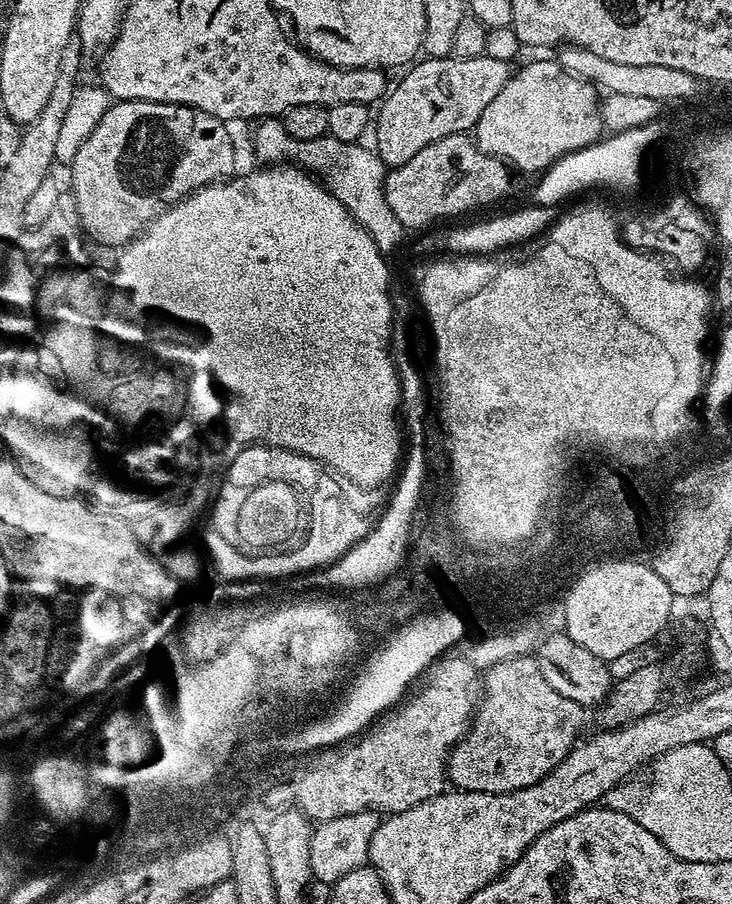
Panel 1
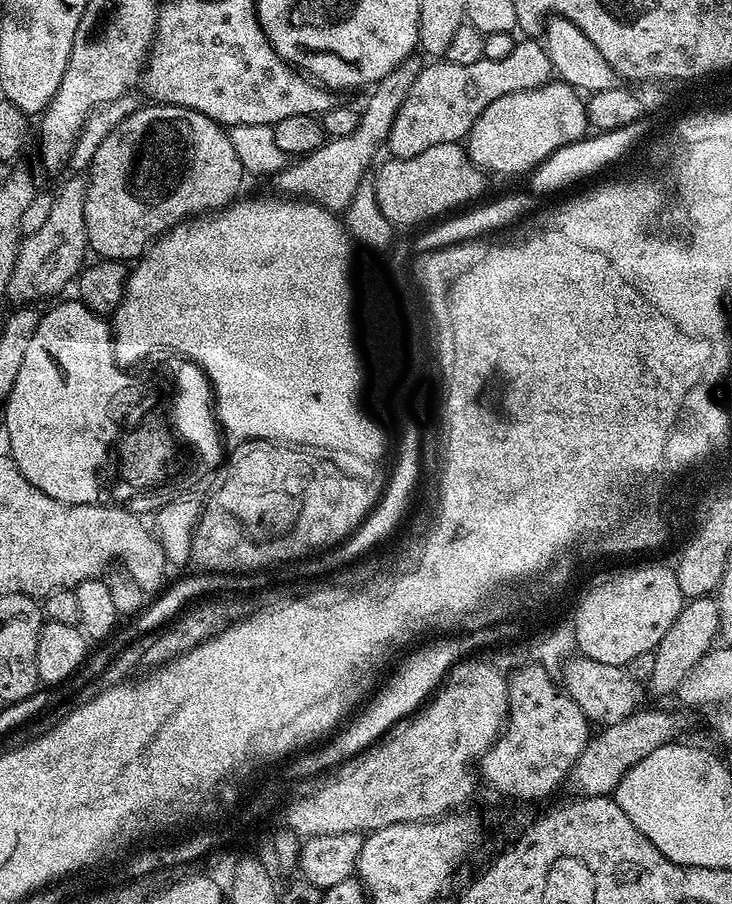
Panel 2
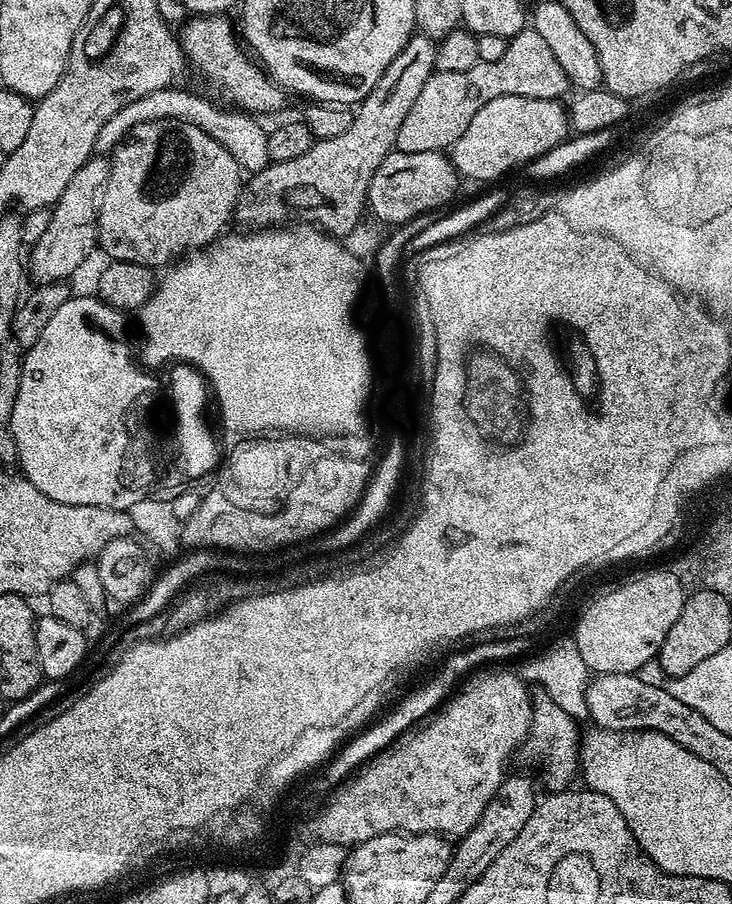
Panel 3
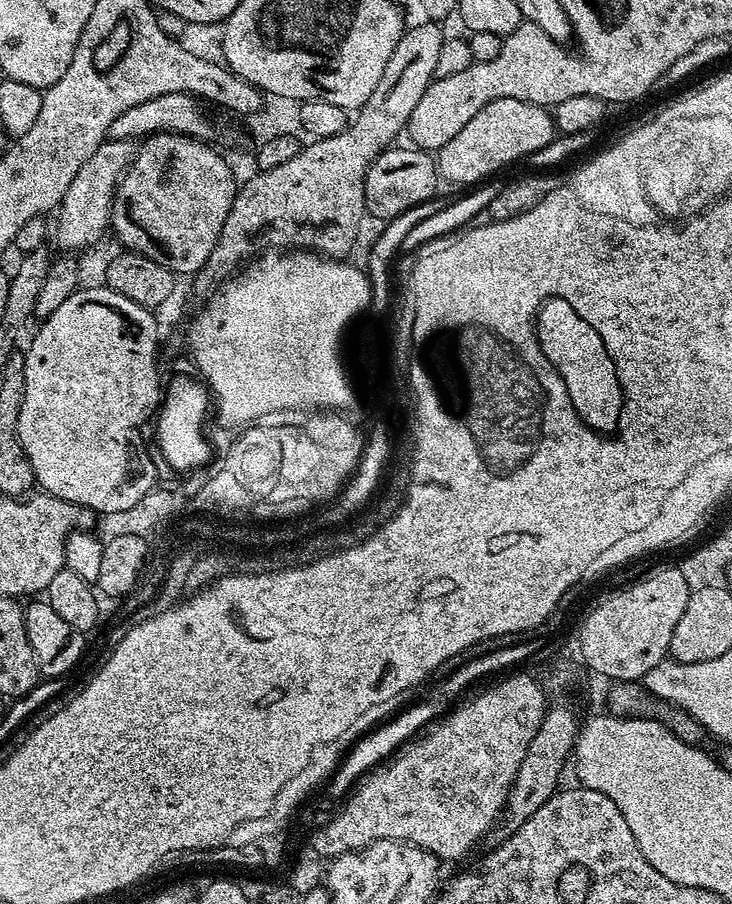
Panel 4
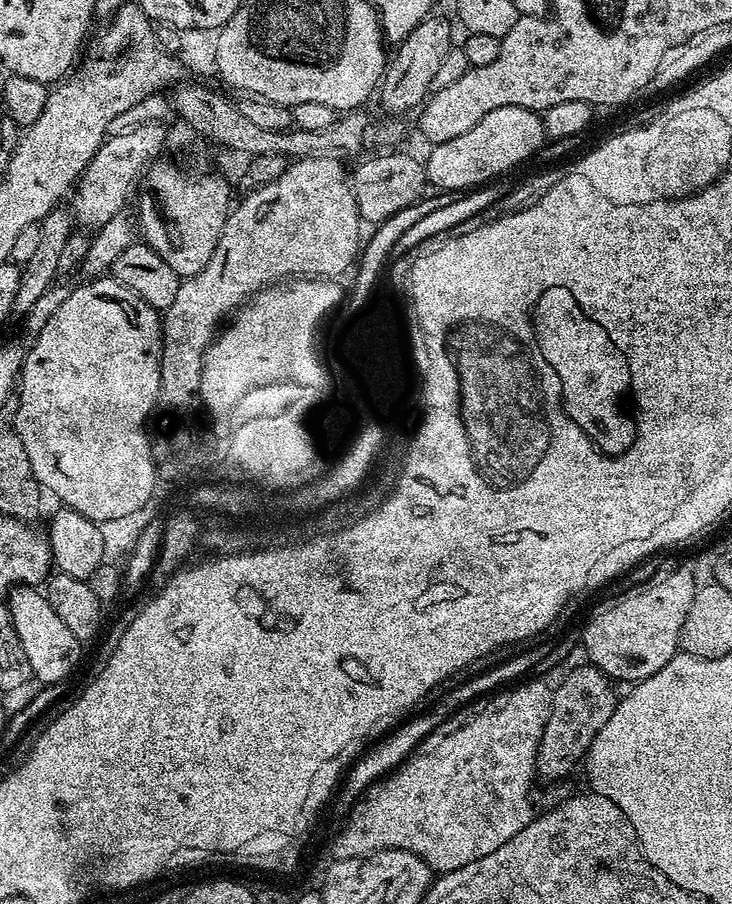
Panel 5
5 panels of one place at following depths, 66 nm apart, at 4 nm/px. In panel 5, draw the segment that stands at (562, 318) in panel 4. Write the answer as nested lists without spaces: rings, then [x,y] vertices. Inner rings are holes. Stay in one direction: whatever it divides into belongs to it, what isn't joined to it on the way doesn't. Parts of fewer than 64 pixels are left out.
[[[564,284],[548,290],[542,298],[542,307],[534,308],[536,319],[536,346],[542,350],[546,362],[552,363],[552,372],[558,372],[566,386],[566,400],[572,416],[586,428],[586,436],[594,448],[620,450],[628,442],[628,430],[622,416],[624,382],[626,382],[626,352],[610,339],[608,328],[584,308],[580,288]]]

